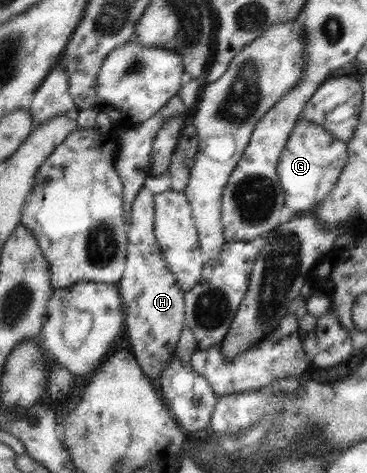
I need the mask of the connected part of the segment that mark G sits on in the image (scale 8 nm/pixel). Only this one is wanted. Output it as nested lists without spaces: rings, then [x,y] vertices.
[[[299,119],[288,137],[285,149],[279,156],[278,178],[286,206],[296,213],[310,213],[324,201],[337,184],[348,160],[347,143],[338,140],[326,130]]]

